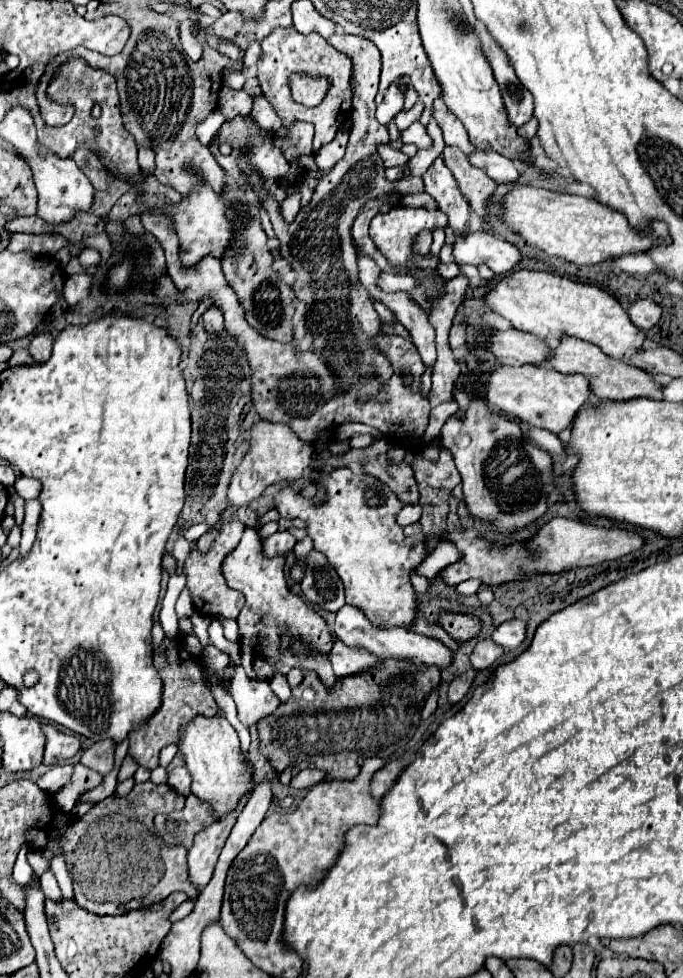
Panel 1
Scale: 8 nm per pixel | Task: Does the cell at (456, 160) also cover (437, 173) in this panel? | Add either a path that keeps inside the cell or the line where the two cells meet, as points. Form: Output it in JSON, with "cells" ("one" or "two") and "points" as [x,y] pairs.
{"cells":"two","points":[[442,157],[451,173],[453,173],[461,193],[467,198],[470,206]]}

